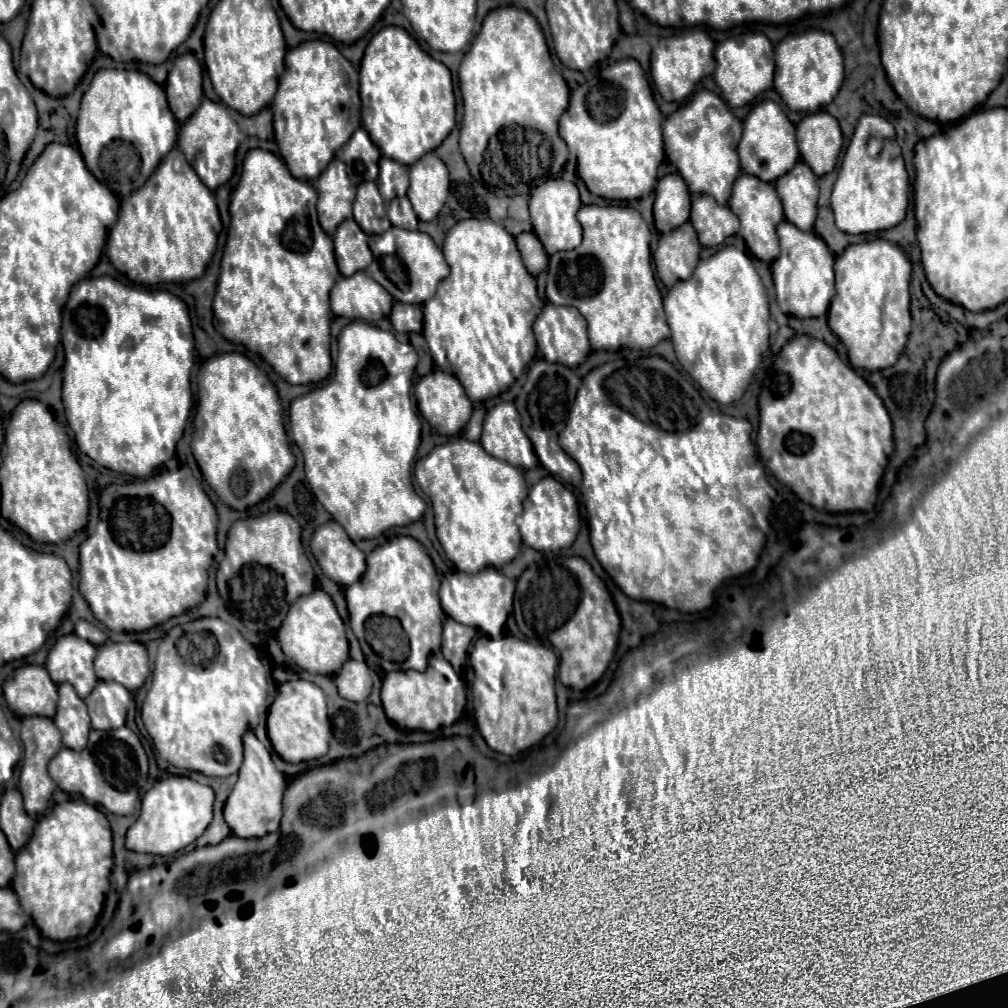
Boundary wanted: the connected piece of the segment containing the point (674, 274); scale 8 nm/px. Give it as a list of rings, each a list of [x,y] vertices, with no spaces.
[[[690,222],[678,226],[676,230],[662,234],[658,248],[654,252],[656,274],[666,288],[674,286],[678,280],[690,278],[700,256],[700,242],[696,230]]]

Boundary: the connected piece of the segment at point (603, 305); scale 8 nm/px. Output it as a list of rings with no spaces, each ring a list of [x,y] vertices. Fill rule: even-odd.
[[[582,206],[578,220],[584,228],[582,244],[572,252],[550,256],[546,296],[558,306],[576,306],[588,320],[588,338],[593,350],[646,350],[660,344],[670,335],[666,314],[662,310],[662,296],[656,286],[650,251],[651,230],[642,214],[630,206]]]

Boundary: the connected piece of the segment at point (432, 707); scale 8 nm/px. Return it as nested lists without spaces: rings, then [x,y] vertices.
[[[441,652],[430,656],[426,672],[416,670],[396,670],[386,674],[384,686],[382,686],[382,706],[386,710],[386,716],[406,730],[422,730],[422,732],[434,732],[442,727],[450,726],[463,715],[465,709],[456,708],[456,696],[452,698],[452,716],[446,718],[444,708],[444,684],[448,674],[458,676]]]

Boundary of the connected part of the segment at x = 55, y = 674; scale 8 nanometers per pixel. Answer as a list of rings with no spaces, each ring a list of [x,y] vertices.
[[[66,634],[56,640],[44,666],[52,682],[68,682],[74,686],[80,698],[86,698],[98,682],[94,674],[94,658],[96,646],[78,638],[76,634]]]

